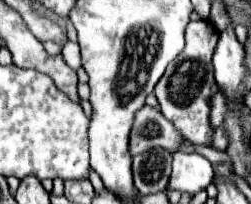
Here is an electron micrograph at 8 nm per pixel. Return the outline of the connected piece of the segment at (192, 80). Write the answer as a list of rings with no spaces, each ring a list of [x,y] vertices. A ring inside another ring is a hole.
[[[191,22],[185,32],[185,48],[183,52],[167,66],[165,74],[155,86],[155,96],[159,100],[159,110],[161,114],[173,122],[173,126],[183,134],[185,140],[191,144],[203,144],[211,146],[213,142],[213,126],[209,122],[209,112],[211,112],[211,96],[219,92],[215,76],[213,76],[213,52],[215,44],[219,40],[219,32],[211,22]]]

